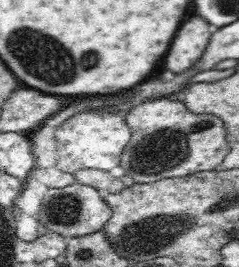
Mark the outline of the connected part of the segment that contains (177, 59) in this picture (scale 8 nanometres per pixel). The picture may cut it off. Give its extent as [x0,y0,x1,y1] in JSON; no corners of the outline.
[165,17,214,73]

